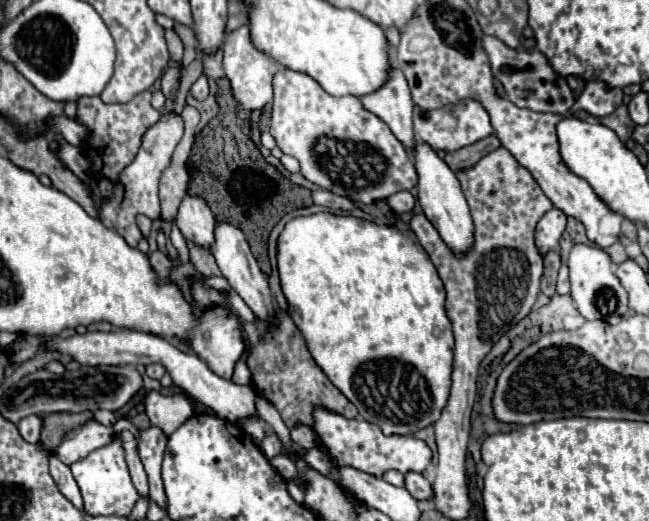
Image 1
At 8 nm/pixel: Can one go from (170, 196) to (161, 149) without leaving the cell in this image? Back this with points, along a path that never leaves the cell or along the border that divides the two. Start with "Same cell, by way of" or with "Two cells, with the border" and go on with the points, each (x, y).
Two cells, with the border (161, 218), (159, 182), (164, 169), (170, 164), (174, 149), (182, 140), (184, 134), (185, 123), (181, 116)

